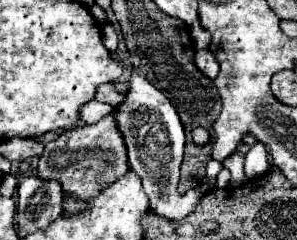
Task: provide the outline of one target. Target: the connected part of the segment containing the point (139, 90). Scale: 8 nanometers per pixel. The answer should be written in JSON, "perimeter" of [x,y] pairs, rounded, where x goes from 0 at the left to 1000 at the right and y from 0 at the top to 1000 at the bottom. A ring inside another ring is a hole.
{"perimeter":[[[448,300],[441,367],[421,400],[421,425],[401,433],[387,500],[428,600],[441,708],[475,742],[481,792],[502,817],[508,883],[569,917],[576,933],[603,933],[636,892],[650,892],[704,783],[667,775],[620,808],[603,808],[596,792],[603,692],[616,667],[616,608],[623,608],[623,550],[616,550],[603,475],[582,450],[582,433],[562,417],[562,400],[542,375],[529,375],[508,342],[495,342],[481,308]]]}

